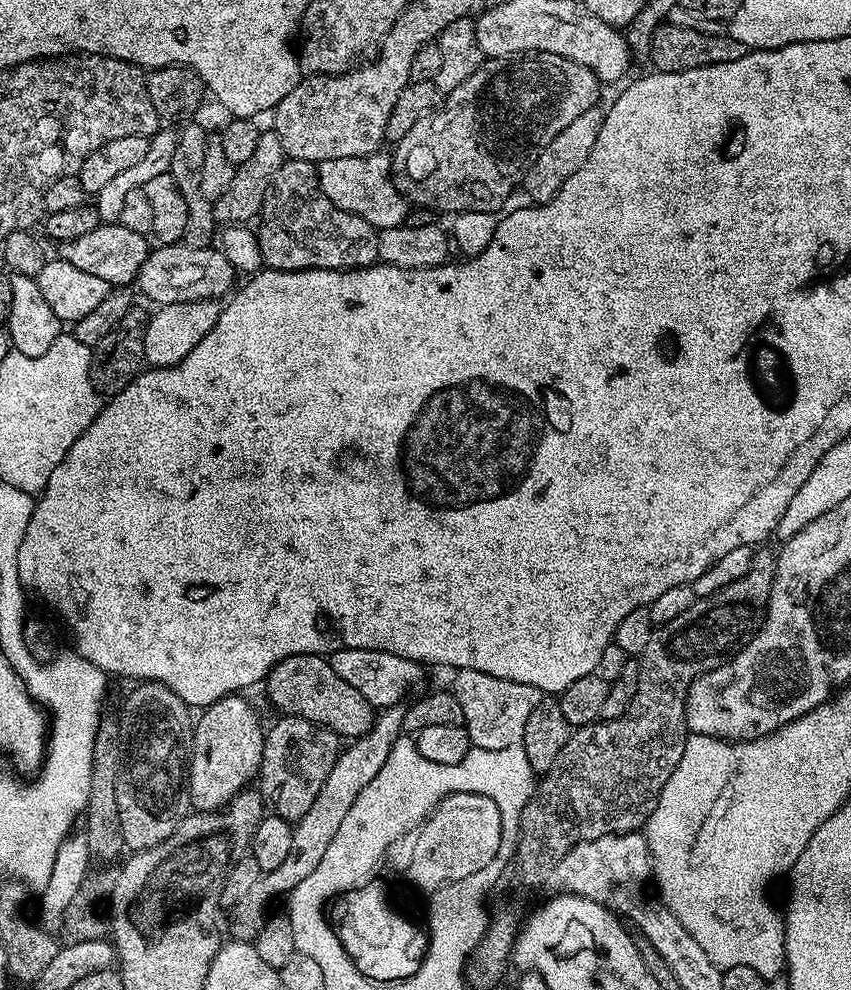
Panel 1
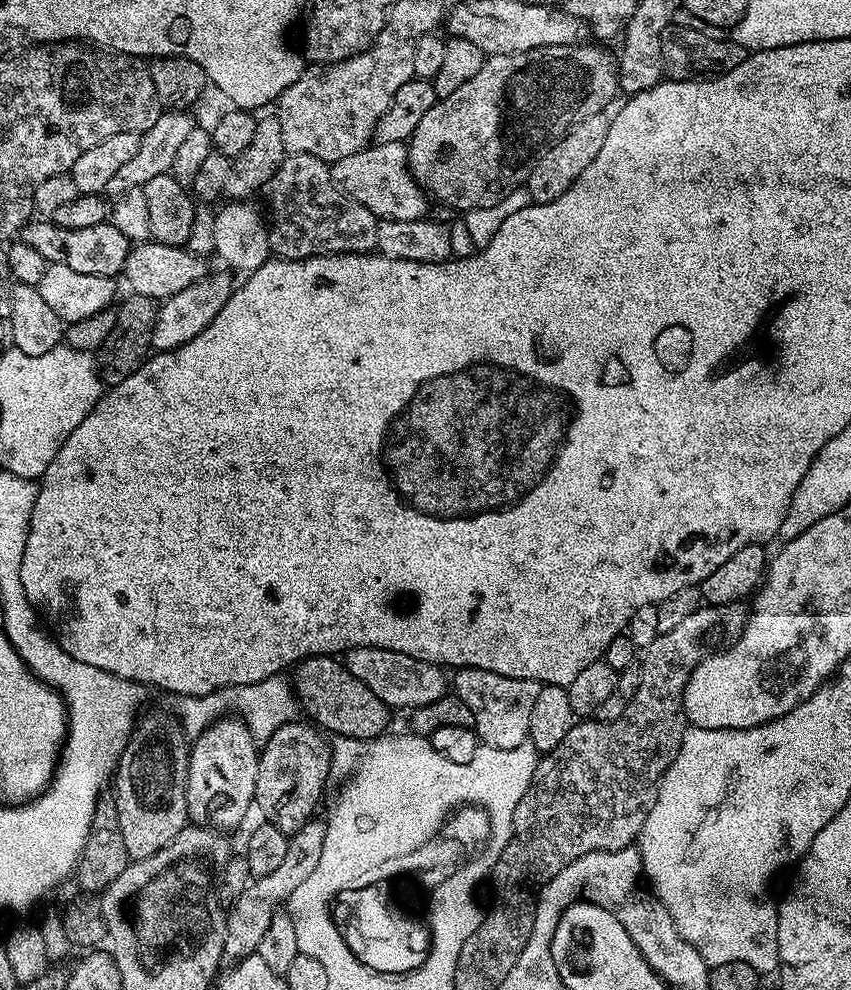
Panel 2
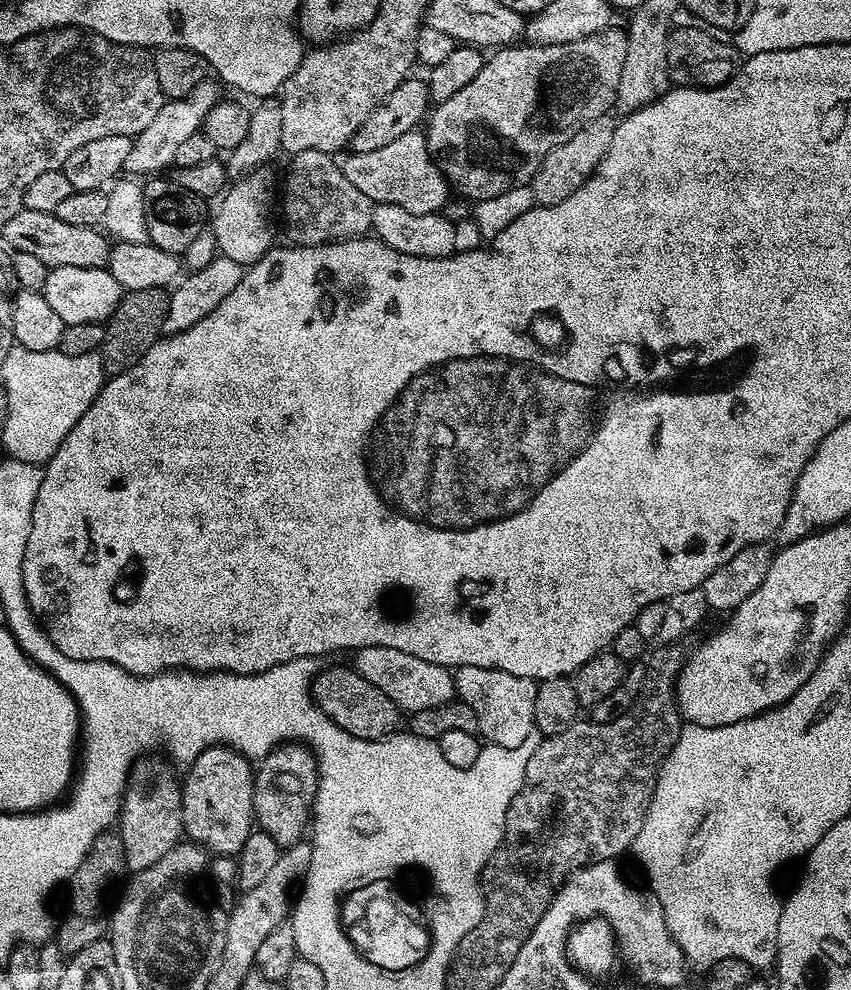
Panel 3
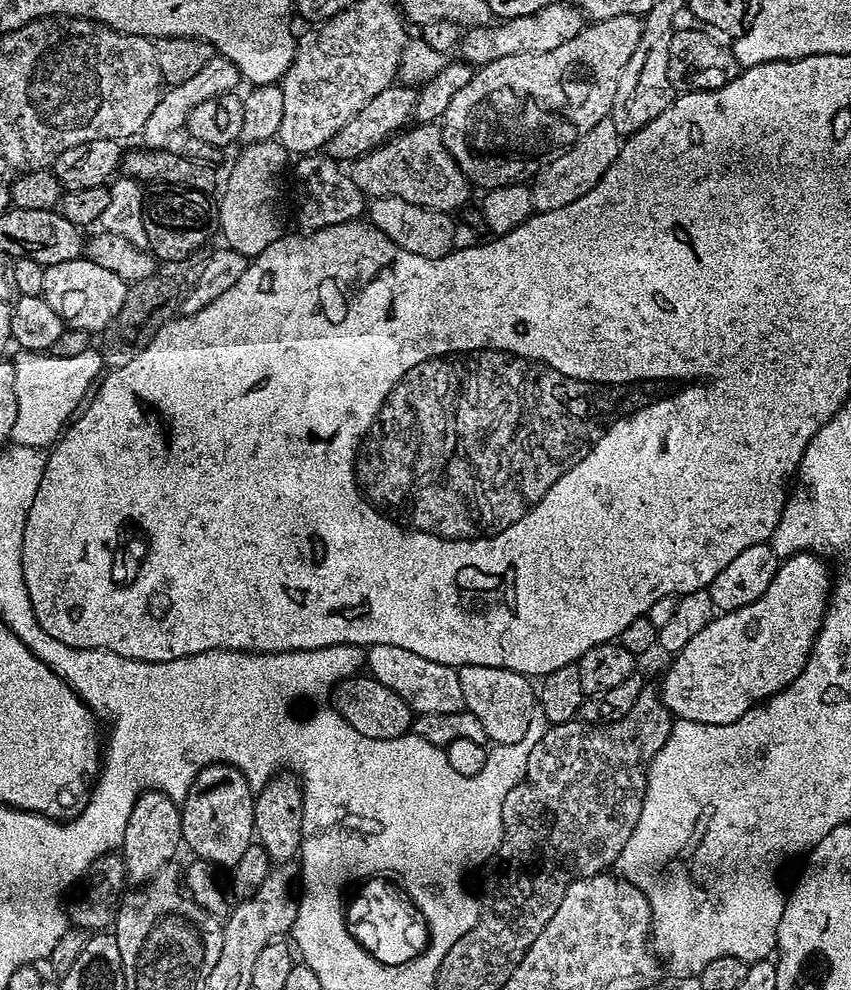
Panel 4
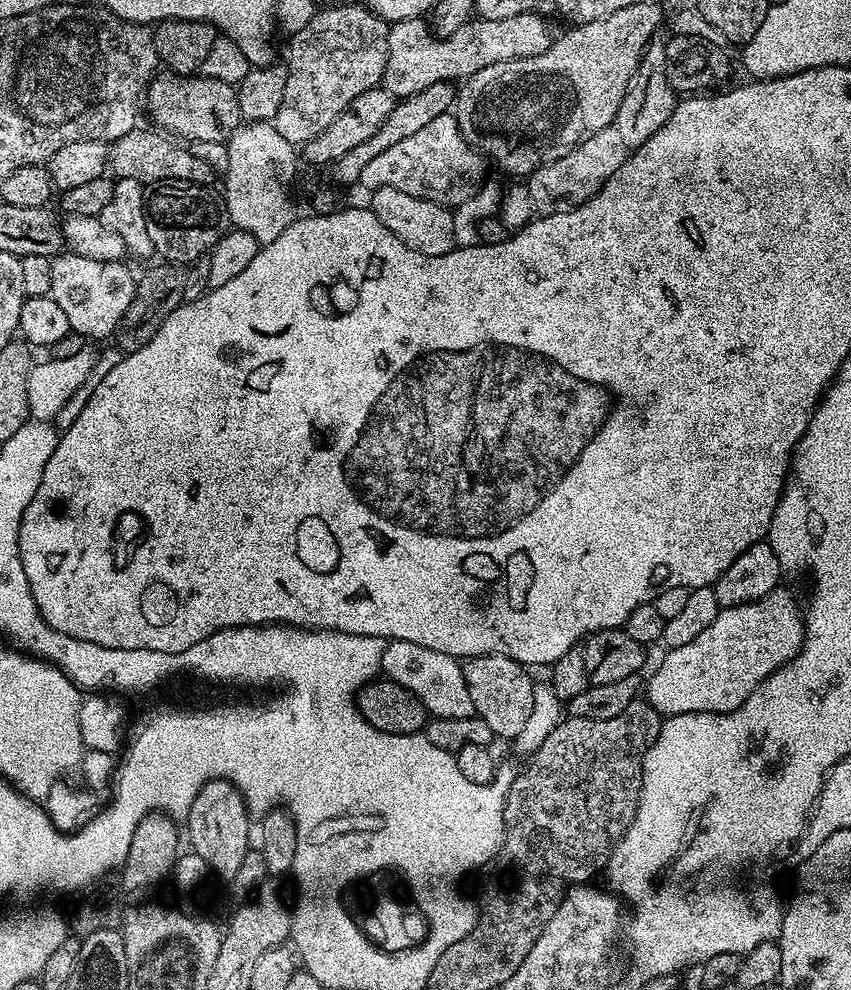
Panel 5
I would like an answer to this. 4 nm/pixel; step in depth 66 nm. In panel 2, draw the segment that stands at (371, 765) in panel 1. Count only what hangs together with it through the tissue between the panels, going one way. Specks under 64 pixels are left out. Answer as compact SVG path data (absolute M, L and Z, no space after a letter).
M313 818L306 822L304 826L296 833L289 835L288 845L286 846L286 858L274 869L271 874L265 876L257 876L253 879L252 884L246 890L242 890L242 894L238 894L238 898L227 909L224 921L226 922L226 934L224 935L224 960L235 962L237 960L245 960L248 956L255 953L258 942L262 942L262 937L266 934L266 929L270 927L272 917L277 915L279 906L282 902L287 901L290 894L294 894L294 890L298 890L298 886L302 886L302 882L306 882L312 878L314 874L314 866L318 866L319 860L322 859L322 846L326 844L326 823L323 819Z

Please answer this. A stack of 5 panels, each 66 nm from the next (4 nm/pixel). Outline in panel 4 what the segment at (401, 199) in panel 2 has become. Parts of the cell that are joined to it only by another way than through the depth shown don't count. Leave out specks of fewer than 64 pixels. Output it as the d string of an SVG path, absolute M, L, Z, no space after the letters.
M417 123L415 127L401 131L387 144L351 161L352 181L368 198L393 196L423 208L455 213L455 208L462 207L468 200L468 180L446 150L441 129L436 124Z

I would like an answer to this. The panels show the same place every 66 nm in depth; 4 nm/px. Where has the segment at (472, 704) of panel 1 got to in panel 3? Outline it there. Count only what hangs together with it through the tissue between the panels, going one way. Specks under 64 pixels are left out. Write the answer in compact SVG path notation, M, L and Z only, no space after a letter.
M465 664L455 669L454 679L456 696L474 710L474 715L478 717L479 735L487 743L513 748L533 735L537 681L518 678L518 674L506 674L506 670Z

